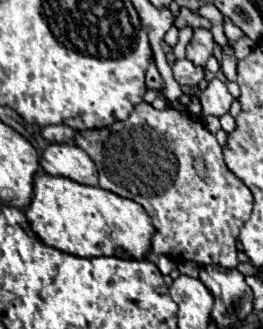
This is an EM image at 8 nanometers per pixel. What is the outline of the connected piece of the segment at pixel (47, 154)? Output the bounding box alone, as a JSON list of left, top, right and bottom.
[40,143,98,185]

